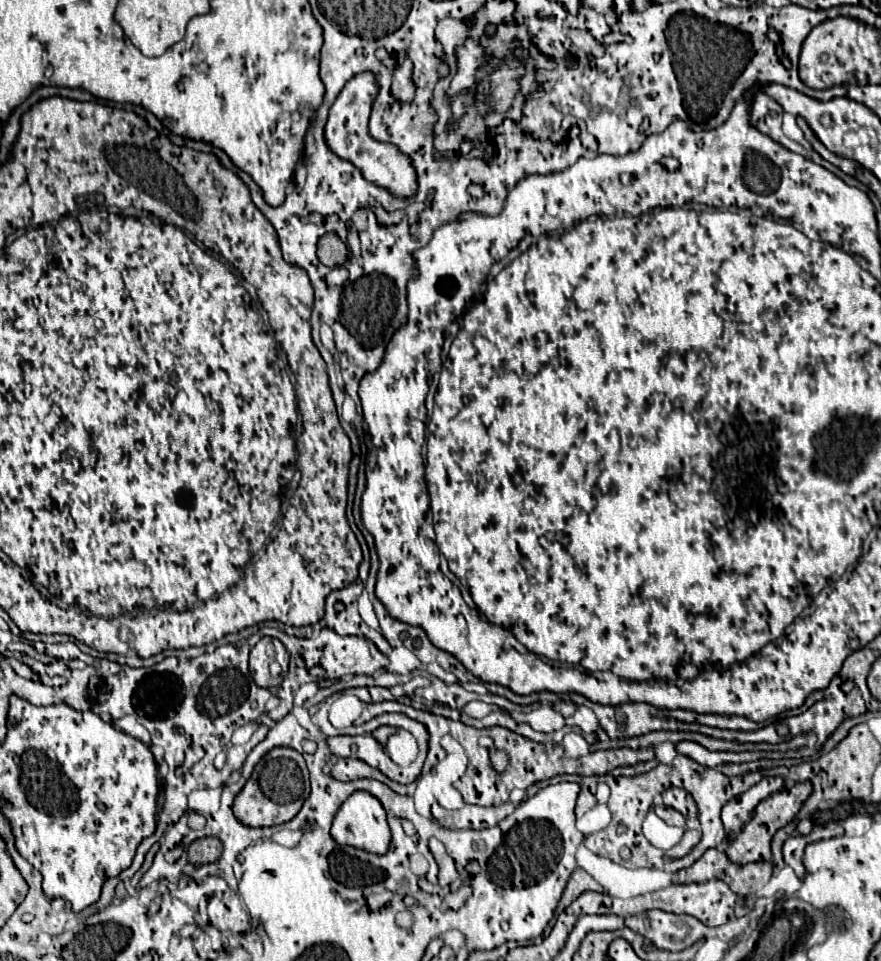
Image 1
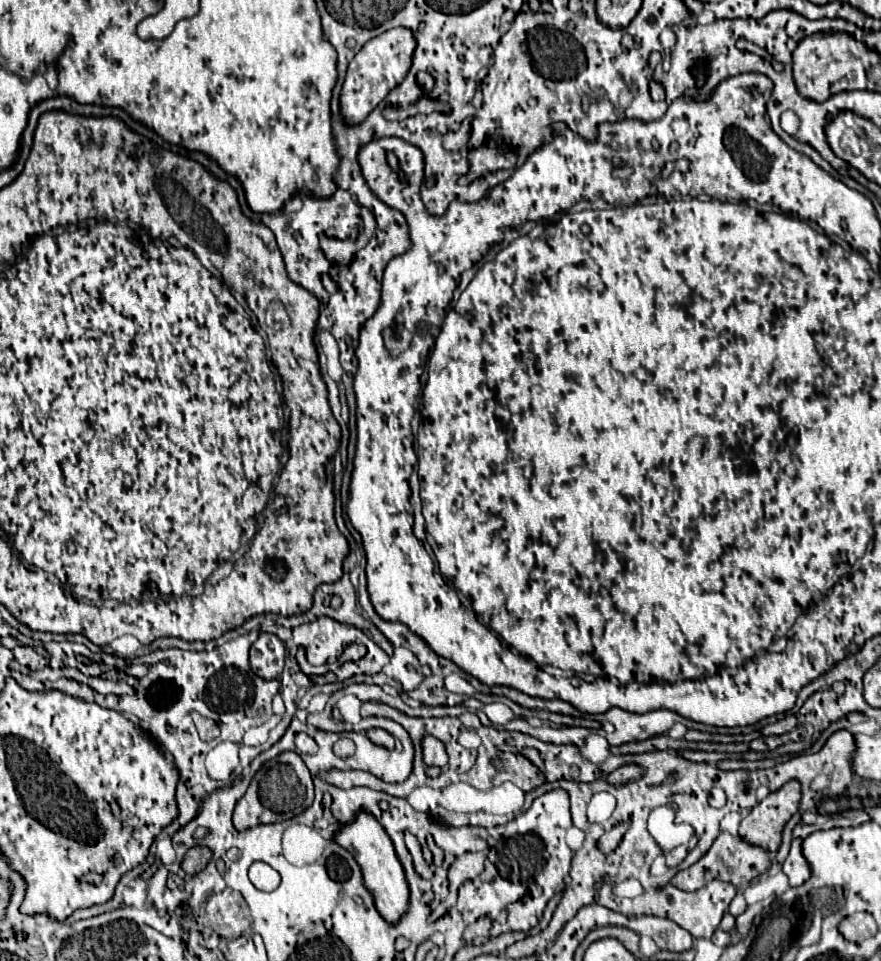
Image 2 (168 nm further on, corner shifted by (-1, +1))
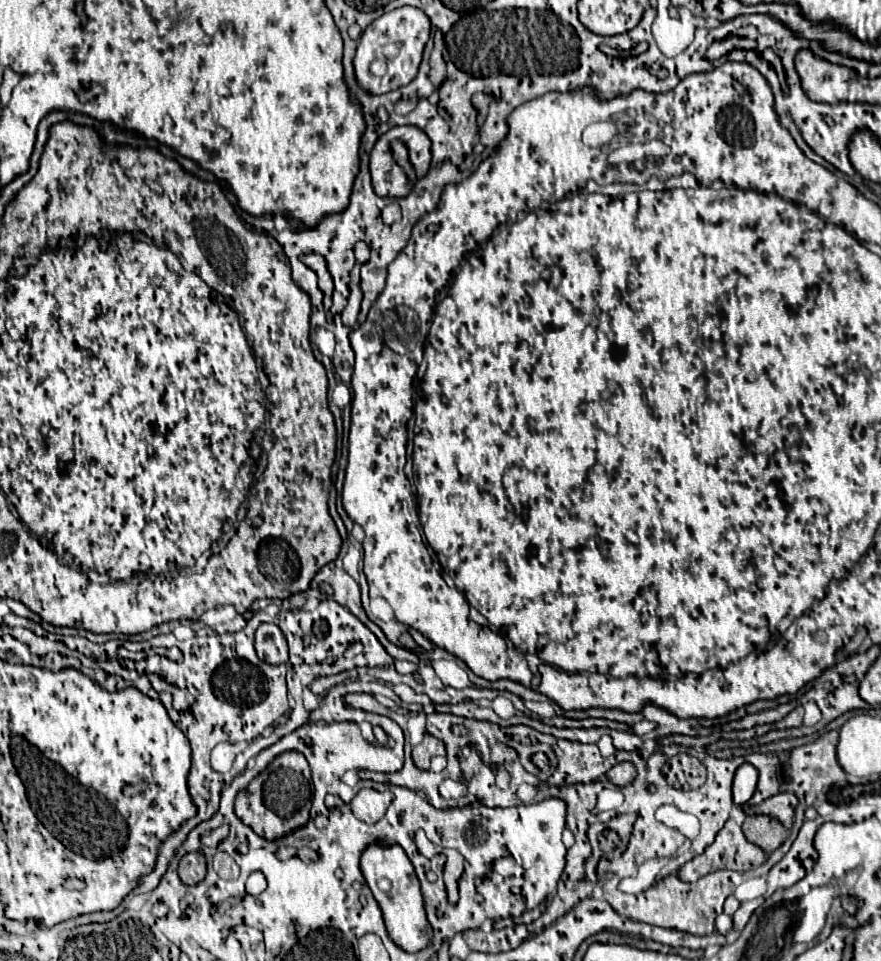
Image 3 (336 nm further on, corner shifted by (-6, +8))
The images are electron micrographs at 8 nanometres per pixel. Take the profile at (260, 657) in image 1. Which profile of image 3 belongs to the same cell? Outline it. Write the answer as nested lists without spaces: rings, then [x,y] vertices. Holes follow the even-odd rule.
[[[260,623],[255,632],[254,646],[258,657],[272,665],[286,663],[289,657],[286,637],[274,623]]]

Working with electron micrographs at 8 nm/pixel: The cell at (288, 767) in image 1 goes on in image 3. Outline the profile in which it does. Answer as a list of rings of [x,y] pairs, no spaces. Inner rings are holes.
[[[286,751],[278,755],[266,771],[262,771],[246,789],[236,795],[236,815],[244,825],[252,827],[256,835],[268,841],[282,839],[308,823],[312,791],[312,775],[306,757],[298,751]]]

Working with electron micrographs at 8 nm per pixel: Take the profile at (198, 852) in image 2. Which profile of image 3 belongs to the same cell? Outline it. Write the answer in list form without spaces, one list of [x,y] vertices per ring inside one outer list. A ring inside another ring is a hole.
[[[186,853],[180,859],[178,875],[180,875],[180,881],[184,885],[196,885],[196,883],[200,883],[204,879],[204,875],[206,875],[204,855],[202,853]]]

